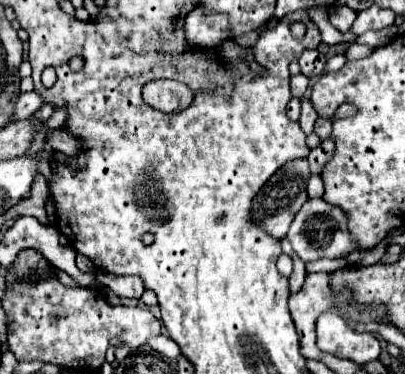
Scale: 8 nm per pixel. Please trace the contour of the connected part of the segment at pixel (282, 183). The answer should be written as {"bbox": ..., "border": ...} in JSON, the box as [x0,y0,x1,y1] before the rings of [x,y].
{"bbox":[251,159,309,241],"border":[[[299,159],[293,163],[287,163],[283,169],[279,169],[255,195],[251,203],[251,221],[257,223],[263,231],[267,231],[273,239],[281,241],[295,217],[295,213],[301,209],[301,205],[307,201],[307,179],[309,179],[309,163],[307,159]]]}

